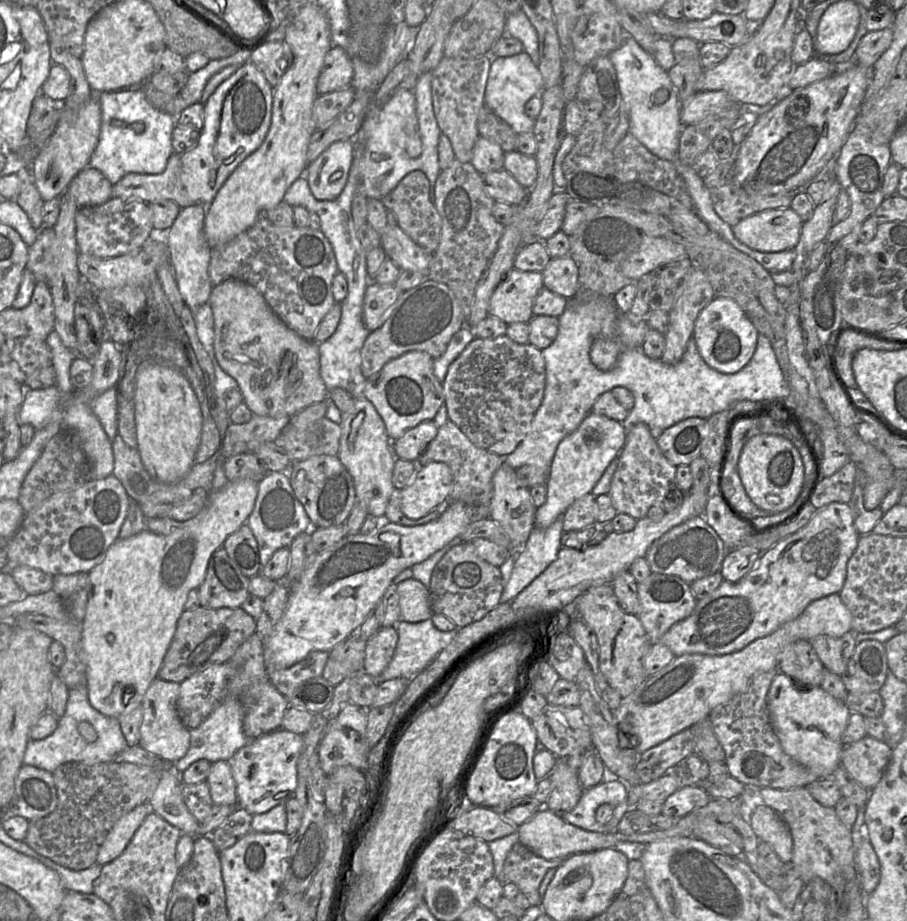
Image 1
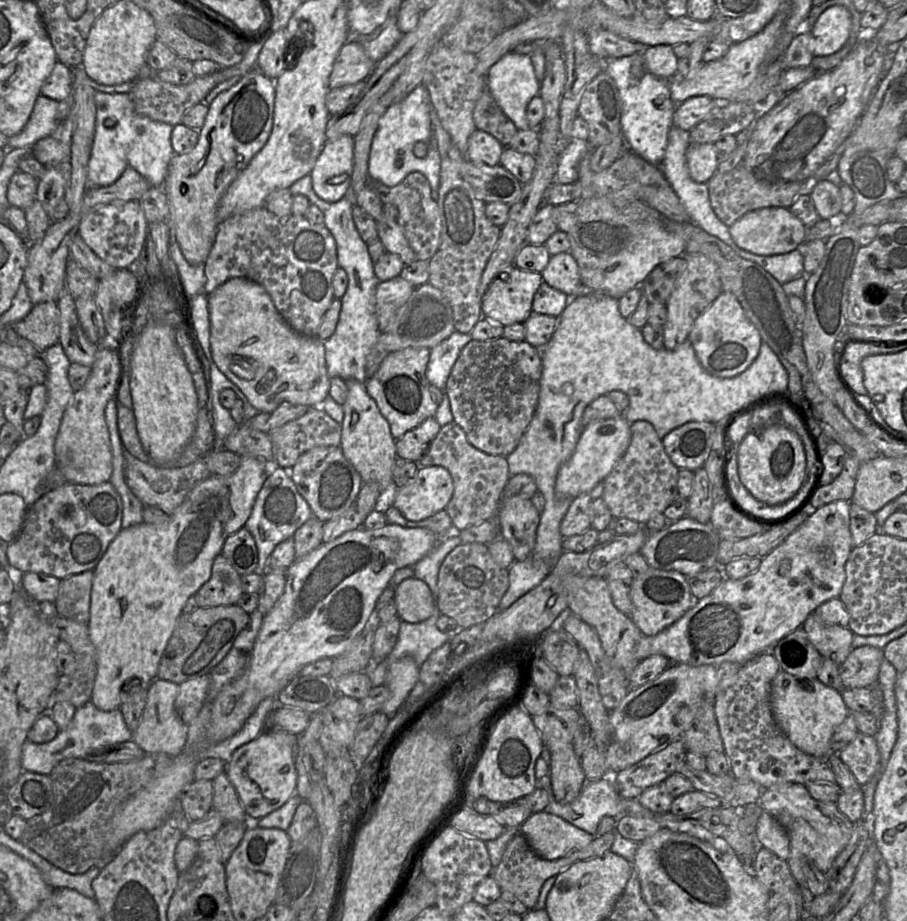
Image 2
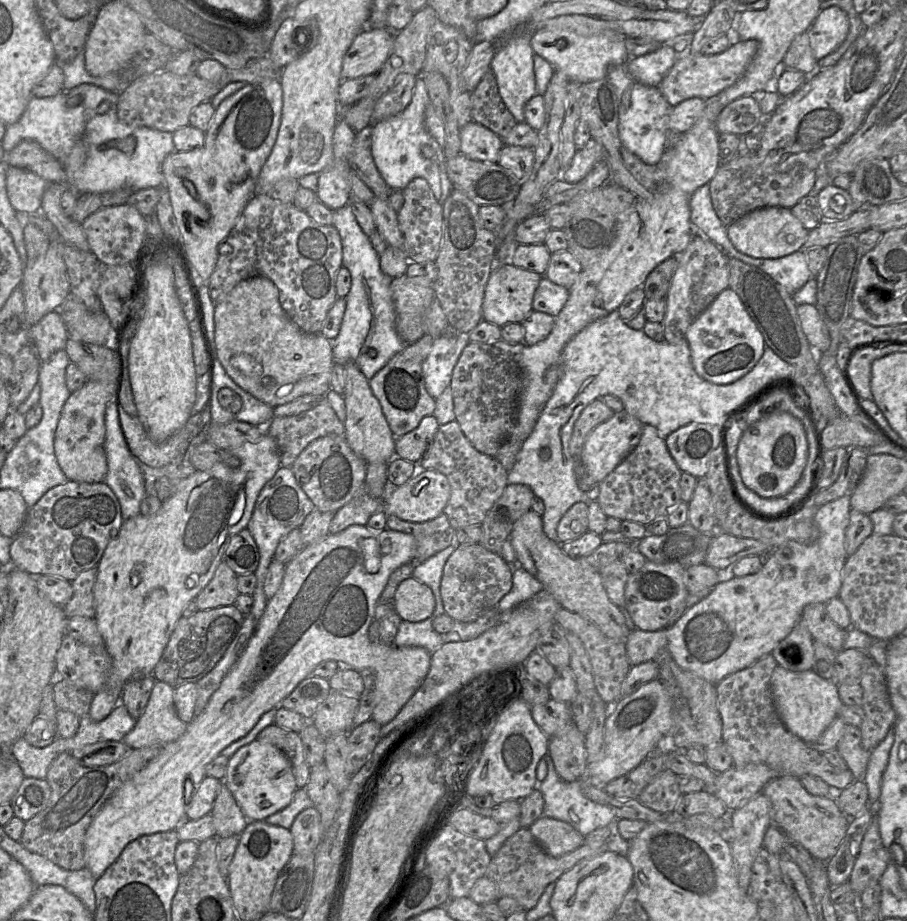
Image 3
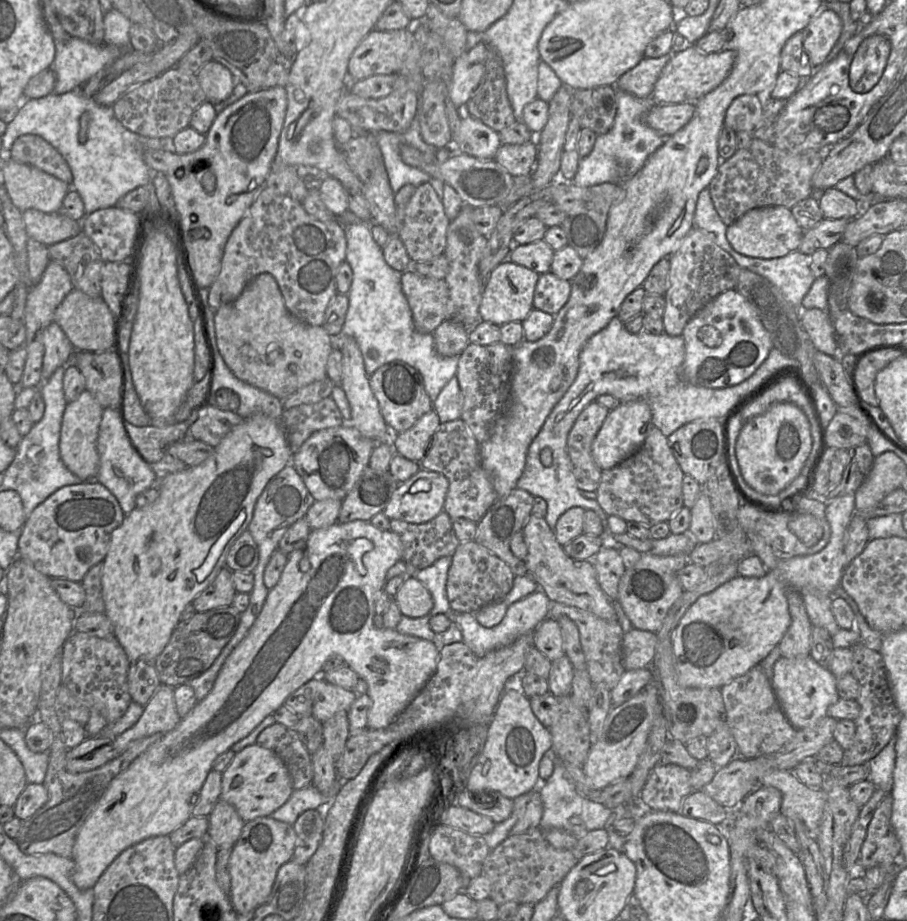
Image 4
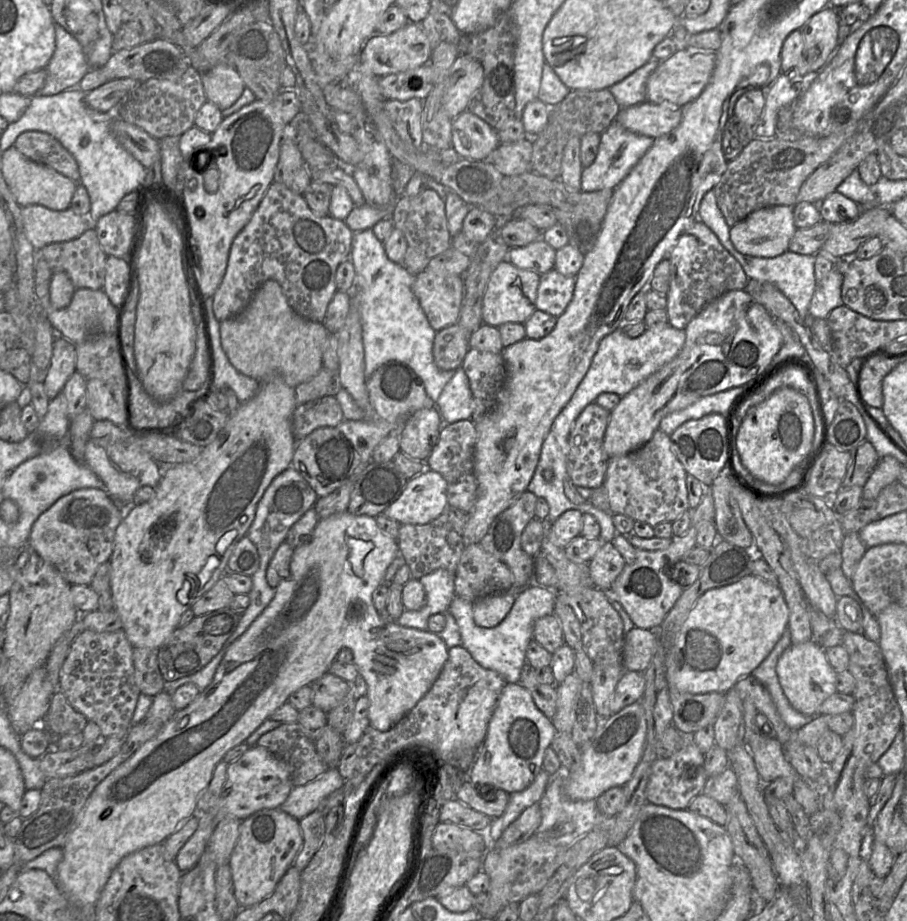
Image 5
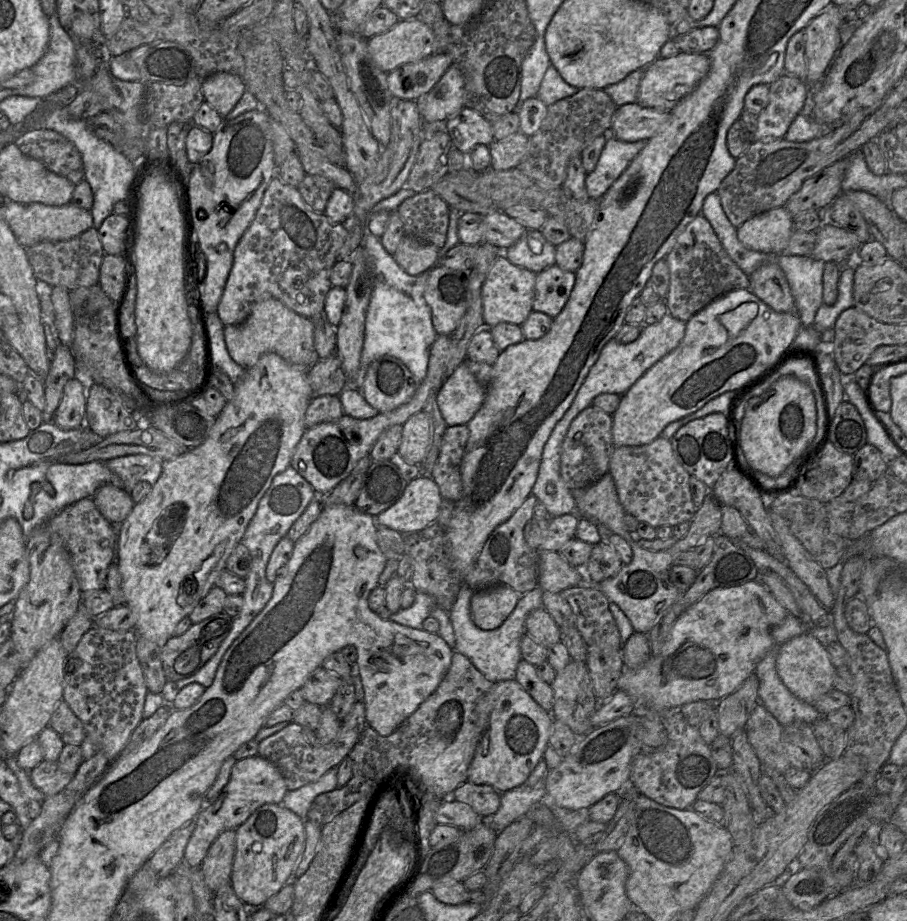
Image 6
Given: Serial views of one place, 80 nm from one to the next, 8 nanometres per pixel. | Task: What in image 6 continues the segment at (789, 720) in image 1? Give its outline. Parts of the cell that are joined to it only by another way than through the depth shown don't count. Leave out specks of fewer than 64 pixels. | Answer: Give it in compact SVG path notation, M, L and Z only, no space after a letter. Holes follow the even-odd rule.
M809 631L785 642L776 659L777 673L785 686L800 700L814 704L821 696L833 689L835 667L826 647Z

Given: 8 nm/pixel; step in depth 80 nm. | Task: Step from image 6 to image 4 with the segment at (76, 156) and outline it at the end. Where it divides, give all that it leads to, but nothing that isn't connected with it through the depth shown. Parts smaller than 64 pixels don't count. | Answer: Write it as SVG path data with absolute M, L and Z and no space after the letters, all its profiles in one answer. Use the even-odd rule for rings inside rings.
M26 134L15 140L9 159L38 168L55 178L72 184L72 172L62 155L38 135Z

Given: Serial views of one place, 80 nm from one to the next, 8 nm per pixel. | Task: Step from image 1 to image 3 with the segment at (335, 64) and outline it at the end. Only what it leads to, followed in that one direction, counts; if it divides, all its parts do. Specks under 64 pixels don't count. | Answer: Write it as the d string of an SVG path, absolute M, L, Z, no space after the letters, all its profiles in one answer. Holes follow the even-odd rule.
M377 28L361 31L343 58L342 79L376 75L393 50L395 33L389 29Z

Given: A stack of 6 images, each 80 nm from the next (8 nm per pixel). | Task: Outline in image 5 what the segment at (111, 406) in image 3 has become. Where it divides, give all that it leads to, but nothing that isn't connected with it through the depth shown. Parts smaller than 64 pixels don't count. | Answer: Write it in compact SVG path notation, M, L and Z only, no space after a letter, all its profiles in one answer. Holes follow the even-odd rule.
M98 420L94 421L92 429L89 434L89 438L85 447L85 456L84 456L84 463L103 481L106 491L109 495L114 499L115 502L120 503L121 506L130 507L133 504L133 497L135 492L142 486L151 486L156 487L162 477L163 468L160 464L158 464L155 460L153 460L146 452L143 452L139 448L137 448L131 439L132 433L135 433L130 426L119 426L116 425L108 420Z

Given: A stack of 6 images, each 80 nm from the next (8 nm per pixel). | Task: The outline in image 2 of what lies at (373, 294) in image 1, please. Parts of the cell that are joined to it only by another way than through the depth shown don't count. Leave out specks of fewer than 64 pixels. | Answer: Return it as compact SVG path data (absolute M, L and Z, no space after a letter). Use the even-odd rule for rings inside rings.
M400 276L380 282L375 292L375 308L379 330L395 331L399 327L397 312L406 304L415 287Z

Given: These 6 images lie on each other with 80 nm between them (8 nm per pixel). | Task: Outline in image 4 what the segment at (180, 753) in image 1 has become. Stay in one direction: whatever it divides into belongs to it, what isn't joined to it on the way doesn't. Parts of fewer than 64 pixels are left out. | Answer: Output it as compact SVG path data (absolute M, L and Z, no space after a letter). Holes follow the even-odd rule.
M161 683L144 706L140 719L114 739L114 746L118 755L136 740L173 730L180 720L181 717L176 712L174 688Z

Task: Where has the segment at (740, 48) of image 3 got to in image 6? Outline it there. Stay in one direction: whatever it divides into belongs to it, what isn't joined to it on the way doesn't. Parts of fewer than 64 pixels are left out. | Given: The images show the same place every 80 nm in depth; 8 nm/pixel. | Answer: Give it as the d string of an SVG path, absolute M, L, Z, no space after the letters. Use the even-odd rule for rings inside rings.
M679 52L668 58L658 57L644 69L638 89L637 103L648 108L670 111L697 87L709 69L710 58L706 53Z

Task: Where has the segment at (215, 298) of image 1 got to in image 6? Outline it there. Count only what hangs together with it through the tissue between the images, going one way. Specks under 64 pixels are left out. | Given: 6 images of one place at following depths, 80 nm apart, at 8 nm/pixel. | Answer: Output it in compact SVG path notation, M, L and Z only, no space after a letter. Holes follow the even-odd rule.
M275 298L258 302L242 323L224 326L224 339L230 357L245 370L267 353L275 353L291 364L307 368L320 359L314 347L313 321Z

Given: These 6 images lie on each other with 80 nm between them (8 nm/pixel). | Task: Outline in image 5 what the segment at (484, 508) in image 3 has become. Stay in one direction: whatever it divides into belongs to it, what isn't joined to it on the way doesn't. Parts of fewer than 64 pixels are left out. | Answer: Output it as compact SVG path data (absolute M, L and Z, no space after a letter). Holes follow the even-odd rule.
M460 420L444 424L439 438L425 461L426 470L438 472L447 482L448 506L469 513L477 499L477 480L474 474L474 452L477 441L475 423L472 420Z

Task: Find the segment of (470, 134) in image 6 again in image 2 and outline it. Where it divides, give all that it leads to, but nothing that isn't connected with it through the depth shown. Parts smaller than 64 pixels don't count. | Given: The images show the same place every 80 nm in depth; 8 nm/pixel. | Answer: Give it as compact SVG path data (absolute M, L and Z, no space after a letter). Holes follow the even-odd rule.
M475 129L468 139L466 159L476 165L500 164L504 146L491 134Z

